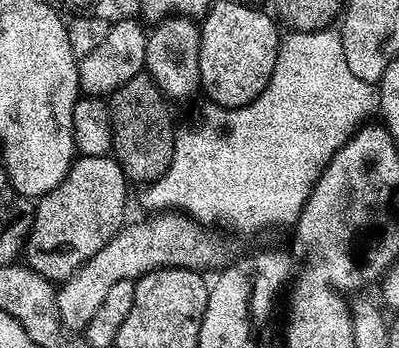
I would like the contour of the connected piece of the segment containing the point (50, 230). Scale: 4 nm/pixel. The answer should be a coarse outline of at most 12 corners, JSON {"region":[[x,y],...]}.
{"region":[[76,157],[35,202],[25,265],[62,284],[123,229],[125,172]]}

